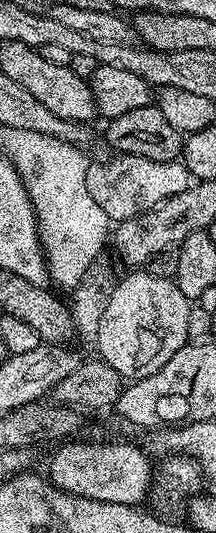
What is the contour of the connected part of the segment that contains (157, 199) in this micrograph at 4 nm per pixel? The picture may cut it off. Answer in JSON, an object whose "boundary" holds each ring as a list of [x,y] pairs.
{"boundary":[[[115,154],[112,160],[103,160],[100,164],[88,163],[87,185],[89,194],[93,194],[93,202],[105,210],[108,221],[118,222],[140,216],[153,206],[173,198],[173,194],[181,194],[181,190],[189,190],[193,177],[182,159],[173,161],[154,161],[151,158]]]}

